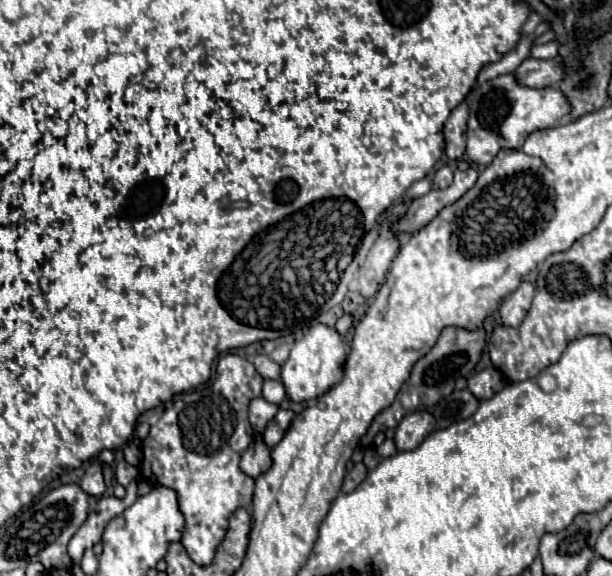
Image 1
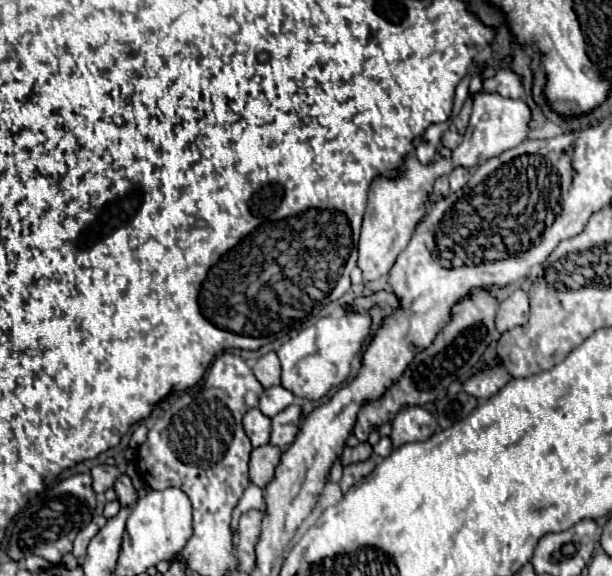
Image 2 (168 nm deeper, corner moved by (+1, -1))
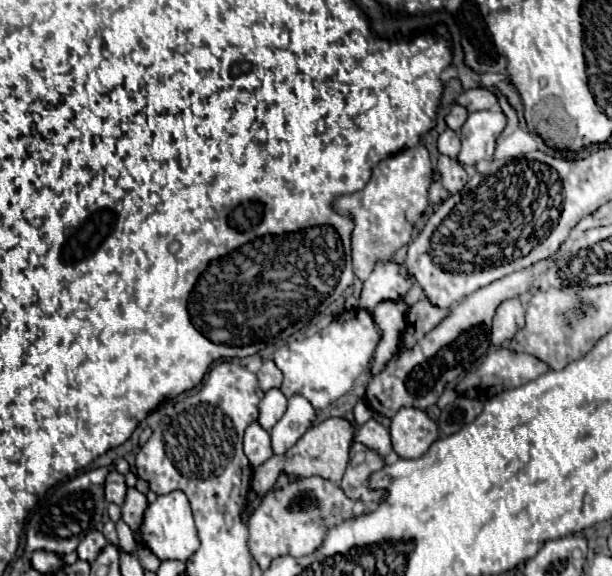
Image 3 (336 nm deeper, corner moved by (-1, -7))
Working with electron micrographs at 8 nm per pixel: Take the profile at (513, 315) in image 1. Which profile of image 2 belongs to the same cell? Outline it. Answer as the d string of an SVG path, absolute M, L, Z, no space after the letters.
M514 290L512 296L508 296L504 302L500 302L496 312L496 328L500 332L512 330L516 326L522 326L528 322L528 294L524 290Z

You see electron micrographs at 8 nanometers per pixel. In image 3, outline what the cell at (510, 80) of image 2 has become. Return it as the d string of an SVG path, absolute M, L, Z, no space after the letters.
M474 88L474 90L462 92L458 96L456 104L464 106L468 112L478 112L478 110L488 110L488 108L496 106L498 104L498 98L492 92L484 90L484 88Z

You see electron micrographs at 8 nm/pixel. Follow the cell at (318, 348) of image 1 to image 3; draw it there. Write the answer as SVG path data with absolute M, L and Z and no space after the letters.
M352 308L336 316L326 328L318 330L314 336L284 344L276 350L274 362L278 370L284 374L284 382L280 386L286 398L296 394L310 400L310 404L318 410L328 408L338 398L348 394L356 382L356 378L370 366L374 350L380 342L380 332L372 320L372 316L362 308Z

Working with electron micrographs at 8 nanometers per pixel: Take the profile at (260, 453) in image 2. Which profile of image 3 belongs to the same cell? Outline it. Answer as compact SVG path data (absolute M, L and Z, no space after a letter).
M328 418L316 426L312 426L298 442L294 448L290 448L282 456L272 456L266 460L262 466L254 468L254 478L252 478L252 490L256 494L268 492L280 472L288 472L294 476L322 476L326 480L332 480L338 484L342 480L342 474L348 466L348 450L354 442L354 426L346 418Z

